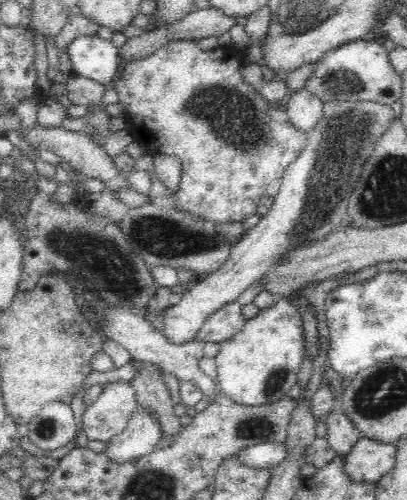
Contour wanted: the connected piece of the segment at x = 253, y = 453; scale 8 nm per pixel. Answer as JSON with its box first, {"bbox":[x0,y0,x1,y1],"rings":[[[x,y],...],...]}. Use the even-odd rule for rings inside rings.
{"bbox":[237,442,287,469],"rings":[[[267,442],[262,444],[253,444],[237,452],[239,460],[245,466],[254,468],[273,469],[285,459],[287,448],[284,442]]]}

